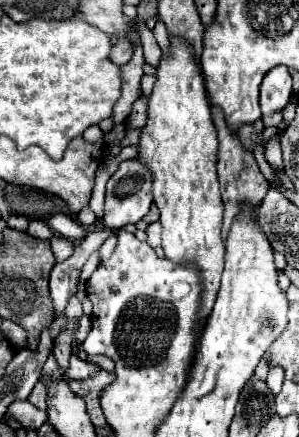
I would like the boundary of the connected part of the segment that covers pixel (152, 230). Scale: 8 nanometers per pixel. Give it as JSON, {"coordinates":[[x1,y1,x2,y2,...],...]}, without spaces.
{"coordinates":[[152,223,152,225,148,225,148,229,146,229,146,233,148,233,148,239,146,239,146,243,158,253,158,257,164,257,164,251,162,251,162,245,160,245,160,223]]}

